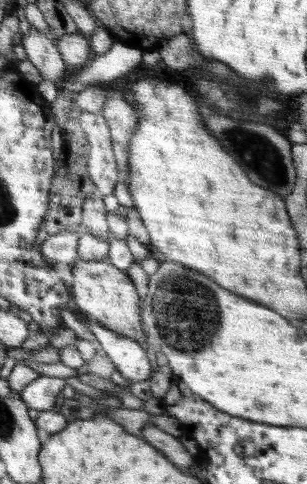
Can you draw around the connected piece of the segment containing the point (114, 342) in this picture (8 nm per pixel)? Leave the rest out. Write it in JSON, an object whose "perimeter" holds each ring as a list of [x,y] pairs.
{"perimeter":[[[87,317],[87,326],[100,342],[101,348],[111,358],[122,381],[141,382],[150,378],[151,363],[143,342],[111,332],[95,319]]]}

